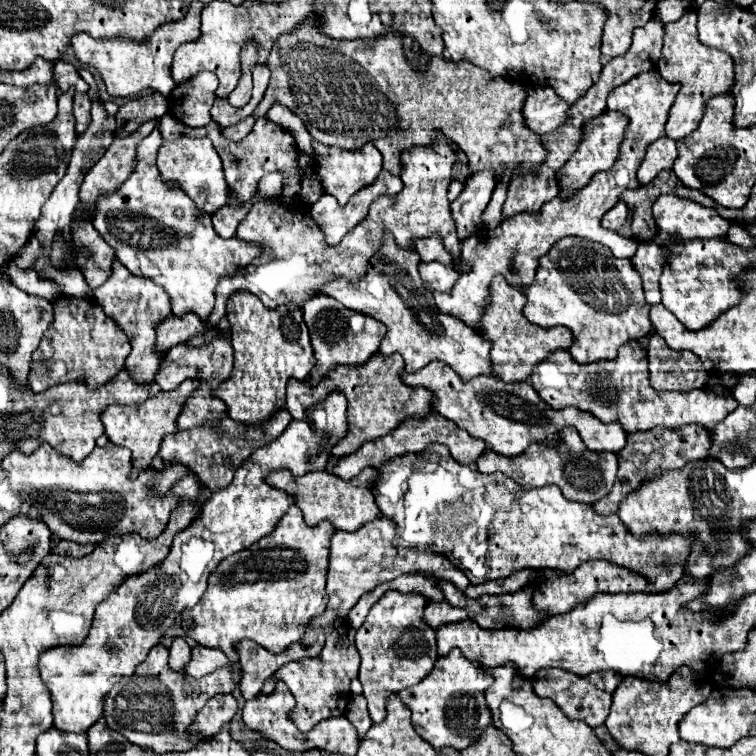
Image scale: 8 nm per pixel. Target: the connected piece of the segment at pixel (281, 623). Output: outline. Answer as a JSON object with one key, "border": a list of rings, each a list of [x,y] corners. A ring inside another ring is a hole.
{"border":[[[290,506],[288,512],[278,520],[276,528],[272,534],[264,536],[260,542],[252,544],[250,548],[236,552],[228,558],[224,558],[216,572],[212,572],[208,580],[208,588],[196,608],[186,608],[182,614],[182,630],[184,634],[208,648],[220,648],[234,664],[238,664],[238,656],[232,648],[232,642],[238,642],[242,638],[250,638],[256,644],[264,646],[272,654],[284,652],[290,644],[298,642],[310,620],[318,614],[324,612],[328,596],[324,590],[326,584],[326,568],[328,568],[328,546],[330,546],[330,536],[334,528],[330,522],[320,522],[314,528],[306,526],[302,512],[298,506]]]}

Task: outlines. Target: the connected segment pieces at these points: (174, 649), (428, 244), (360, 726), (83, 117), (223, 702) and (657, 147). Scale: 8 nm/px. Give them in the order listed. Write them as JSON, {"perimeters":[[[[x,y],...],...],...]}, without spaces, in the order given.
{"perimeters":[[[[176,638],[170,646],[170,660],[168,660],[170,668],[174,672],[184,672],[188,660],[190,660],[190,646],[186,644],[184,638]]],[[[432,236],[432,238],[416,238],[414,242],[414,248],[416,248],[416,252],[422,256],[422,262],[442,262],[442,264],[446,264],[446,266],[454,266],[458,272],[468,272],[468,266],[460,260],[460,258],[456,258],[456,256],[452,256],[446,248],[444,248],[444,242],[440,240],[440,236]]],[[[352,696],[350,704],[348,704],[348,708],[346,708],[346,718],[356,726],[361,743],[370,726],[372,726],[372,720],[368,708],[366,708],[364,696]]],[[[76,94],[74,96],[74,118],[76,118],[76,134],[84,132],[86,126],[90,124],[90,108],[92,102],[88,94]]],[[[218,694],[216,698],[210,698],[206,706],[196,714],[196,720],[190,728],[190,736],[214,736],[222,724],[230,722],[236,714],[236,700],[232,694]]],[[[670,138],[656,140],[646,152],[646,158],[638,170],[638,180],[642,184],[652,182],[662,170],[670,170],[674,160],[676,160],[676,142]]]]}

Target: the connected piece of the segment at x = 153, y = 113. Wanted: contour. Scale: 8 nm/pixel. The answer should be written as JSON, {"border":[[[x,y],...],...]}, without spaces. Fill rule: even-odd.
{"border":[[[154,92],[150,96],[134,98],[128,104],[124,104],[118,114],[118,132],[128,134],[130,130],[136,130],[142,122],[160,118],[166,112],[168,112],[168,100],[164,96],[160,96],[158,92]]]}

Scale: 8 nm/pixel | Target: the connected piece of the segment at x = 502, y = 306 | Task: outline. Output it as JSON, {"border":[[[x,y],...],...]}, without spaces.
{"border":[[[498,275],[492,281],[492,296],[488,298],[488,308],[484,308],[484,316],[480,318],[480,328],[476,328],[476,332],[480,332],[488,342],[492,342],[492,354],[490,354],[492,370],[504,382],[524,382],[524,380],[528,380],[530,374],[532,374],[532,368],[540,360],[546,360],[554,350],[560,350],[560,348],[566,350],[572,344],[572,332],[568,328],[564,328],[564,326],[544,330],[544,328],[538,328],[538,326],[530,324],[522,316],[524,304],[526,304],[526,296],[522,296],[520,290],[512,288],[502,276]]]}

